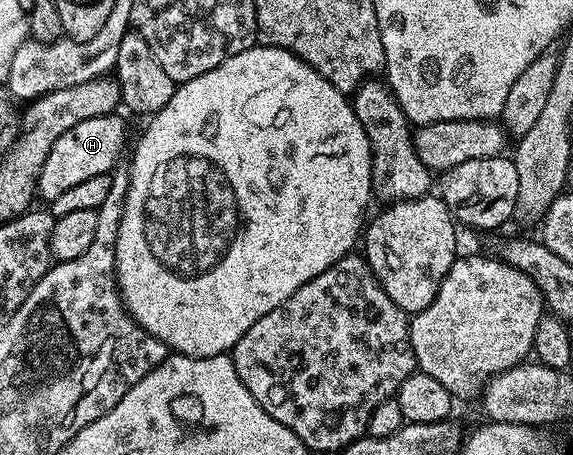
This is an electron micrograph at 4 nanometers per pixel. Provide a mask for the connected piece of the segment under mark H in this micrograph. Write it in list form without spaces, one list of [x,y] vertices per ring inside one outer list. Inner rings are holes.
[[[120,114],[100,115],[91,117],[87,121],[79,121],[55,145],[51,145],[51,153],[47,153],[47,161],[43,161],[43,169],[37,178],[37,195],[51,201],[59,197],[67,189],[88,181],[91,177],[108,175],[118,166],[121,154],[126,154],[125,123],[120,119]]]

